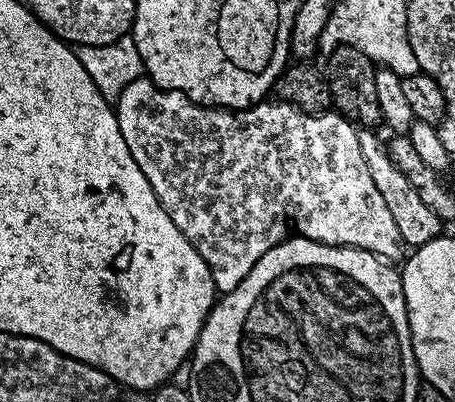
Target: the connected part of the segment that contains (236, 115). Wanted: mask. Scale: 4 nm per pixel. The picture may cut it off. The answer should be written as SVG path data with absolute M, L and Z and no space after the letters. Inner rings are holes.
M147 76L135 78L120 93L120 97L115 99L114 109L122 132L122 140L126 140L126 148L130 148L130 156L134 156L134 160L138 164L138 168L142 168L146 180L150 180L150 188L155 192L157 200L170 216L170 220L174 220L174 224L184 233L186 240L190 240L190 244L194 244L194 248L202 256L202 260L206 260L216 289L221 295L226 295L234 288L238 288L238 284L247 276L250 268L254 268L256 261L293 232L299 237L309 238L327 246L353 246L359 250L368 250L371 254L377 254L379 258L385 260L396 260L400 253L402 253L401 255L405 253L406 247L404 241L398 236L398 227L394 225L394 220L386 208L386 203L382 200L382 195L378 193L378 188L374 188L370 168L366 168L366 159L362 157L362 148L358 144L357 127L339 112L304 114L290 103L279 100L265 100L259 102L257 106L249 106L246 110L225 110L218 106L199 106L197 102L190 100L182 92L161 90Z

